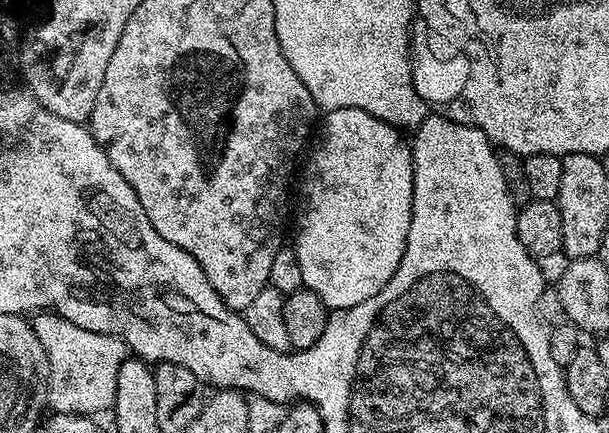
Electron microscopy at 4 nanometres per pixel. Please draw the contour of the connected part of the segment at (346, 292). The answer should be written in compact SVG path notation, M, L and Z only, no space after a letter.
M334 109L323 119L318 127L320 140L308 159L308 172L304 175L304 212L300 215L294 246L304 286L318 293L332 311L345 311L370 301L374 293L382 293L402 261L414 201L412 148L397 128L378 121L378 117L370 117L362 109Z

